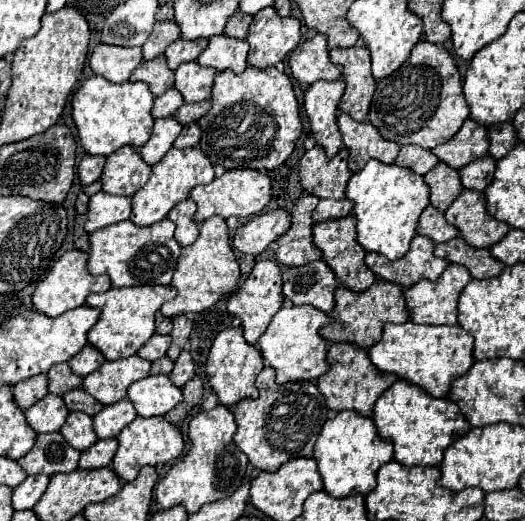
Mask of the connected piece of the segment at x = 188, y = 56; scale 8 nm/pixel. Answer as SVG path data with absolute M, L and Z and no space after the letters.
M177 39L175 43L171 43L171 45L165 49L167 65L175 71L181 63L197 61L197 57L203 53L203 49L207 47L207 43L209 43L207 39L193 39L193 41Z

